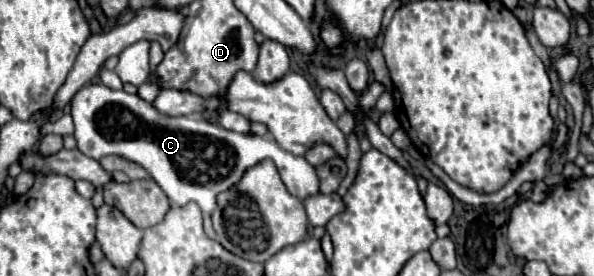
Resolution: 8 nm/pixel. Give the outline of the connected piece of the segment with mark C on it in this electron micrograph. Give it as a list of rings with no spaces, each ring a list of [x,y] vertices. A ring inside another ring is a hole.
[[[89,83],[75,93],[71,99],[71,117],[79,151],[89,157],[119,155],[143,165],[173,205],[195,201],[201,211],[211,213],[217,205],[215,197],[235,185],[249,167],[263,159],[275,161],[285,187],[297,199],[303,201],[319,193],[315,167],[305,157],[283,151],[273,139],[227,131],[201,117],[167,117],[137,95],[109,89],[103,83]]]

